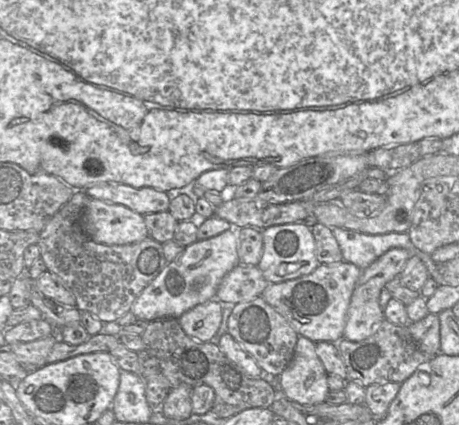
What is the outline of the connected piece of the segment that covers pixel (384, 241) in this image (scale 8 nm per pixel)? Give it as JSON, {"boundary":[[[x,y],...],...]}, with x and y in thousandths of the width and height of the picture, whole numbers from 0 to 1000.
{"boundary":[[[734,534],[719,539],[739,574],[747,612],[776,624],[786,635],[806,626],[854,584],[885,586],[895,600],[911,602],[926,621],[919,605],[924,593],[900,576],[887,546],[810,553]]]}

